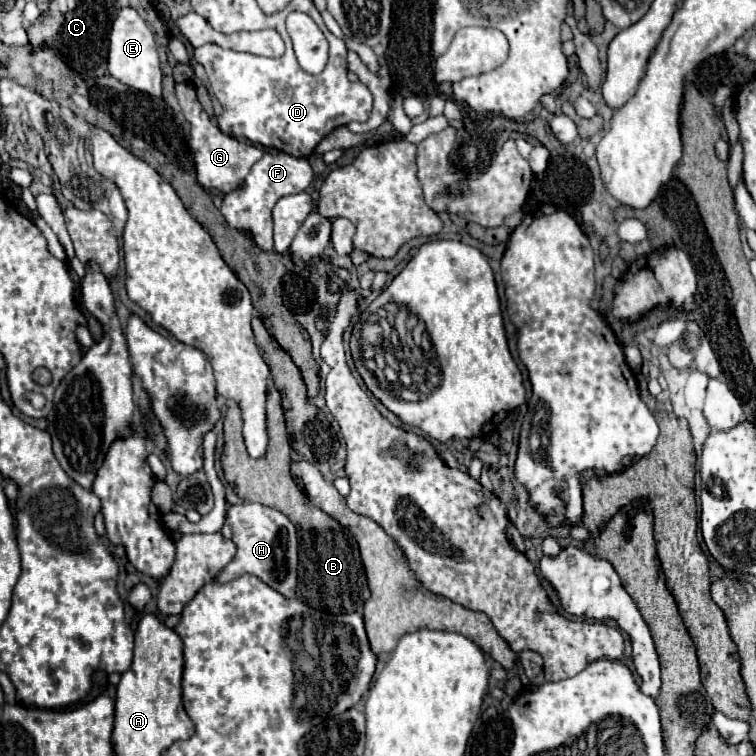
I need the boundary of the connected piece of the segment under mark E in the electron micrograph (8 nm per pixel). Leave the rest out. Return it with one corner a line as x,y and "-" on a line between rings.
125,7
119,11
113,29
111,29
111,45
109,45
109,73
125,83
131,89
149,93
153,97
161,97
161,69
159,69
159,55
155,47
153,33
145,25
145,21
139,17
139,13
131,7

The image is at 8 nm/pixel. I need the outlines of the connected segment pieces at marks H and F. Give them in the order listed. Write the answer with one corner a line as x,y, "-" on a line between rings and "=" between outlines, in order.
243,501
239,505
231,505
227,511
227,521
233,529
233,543
237,553
229,565
225,565
215,583
229,583
243,573
251,573
259,577
263,583
279,591
283,597
293,599
297,589
297,531
295,525
277,509
=
265,153
253,167
251,173
245,177
243,185
231,193
223,195
221,203
221,215
225,221
249,233
253,241
263,249
263,251
273,251
273,207
275,203
293,193
305,191
313,181
313,169
305,157
293,157
289,153

